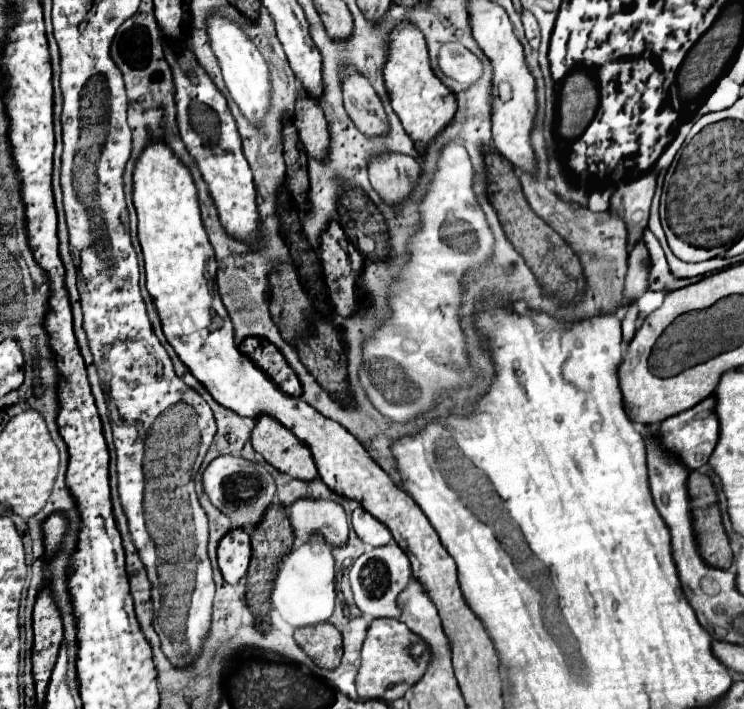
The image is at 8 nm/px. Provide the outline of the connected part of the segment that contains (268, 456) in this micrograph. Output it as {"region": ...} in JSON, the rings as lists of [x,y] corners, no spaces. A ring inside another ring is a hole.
{"region":[[[258,418],[250,442],[254,450],[276,470],[304,482],[318,478],[312,452],[274,418]]]}

